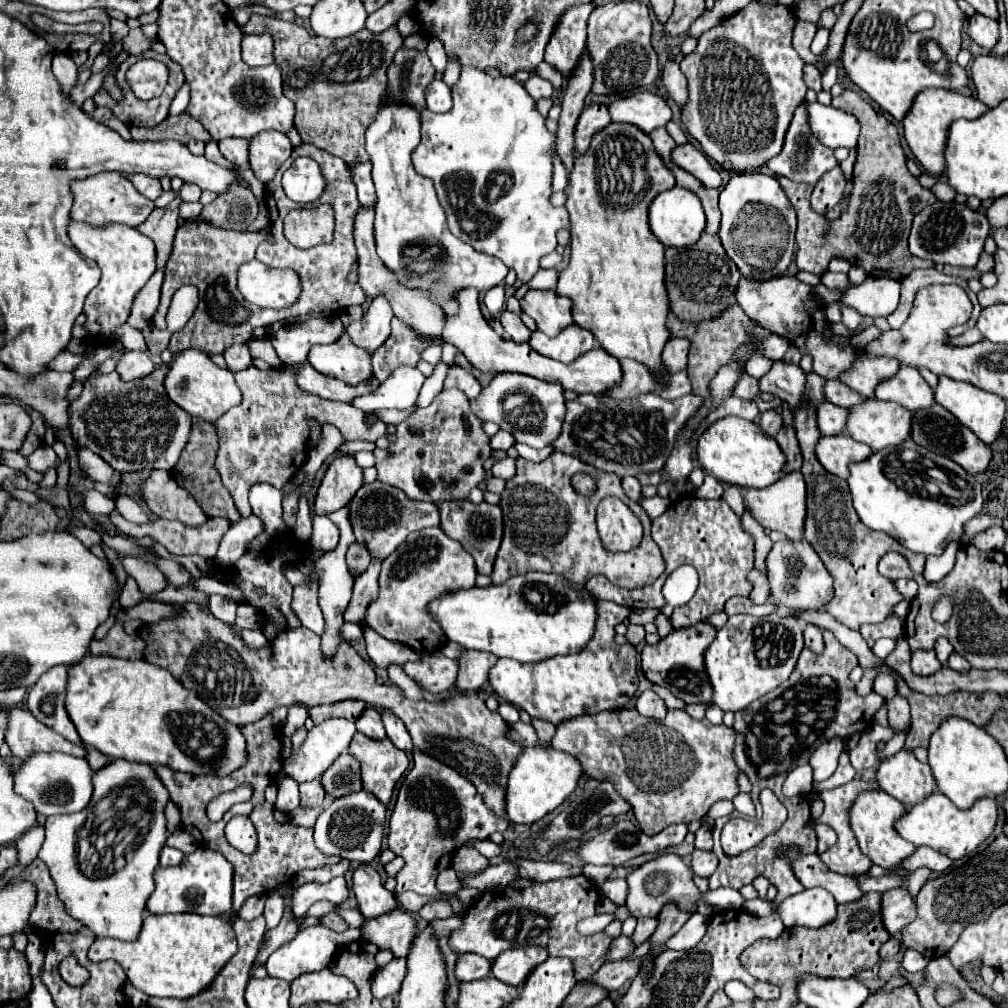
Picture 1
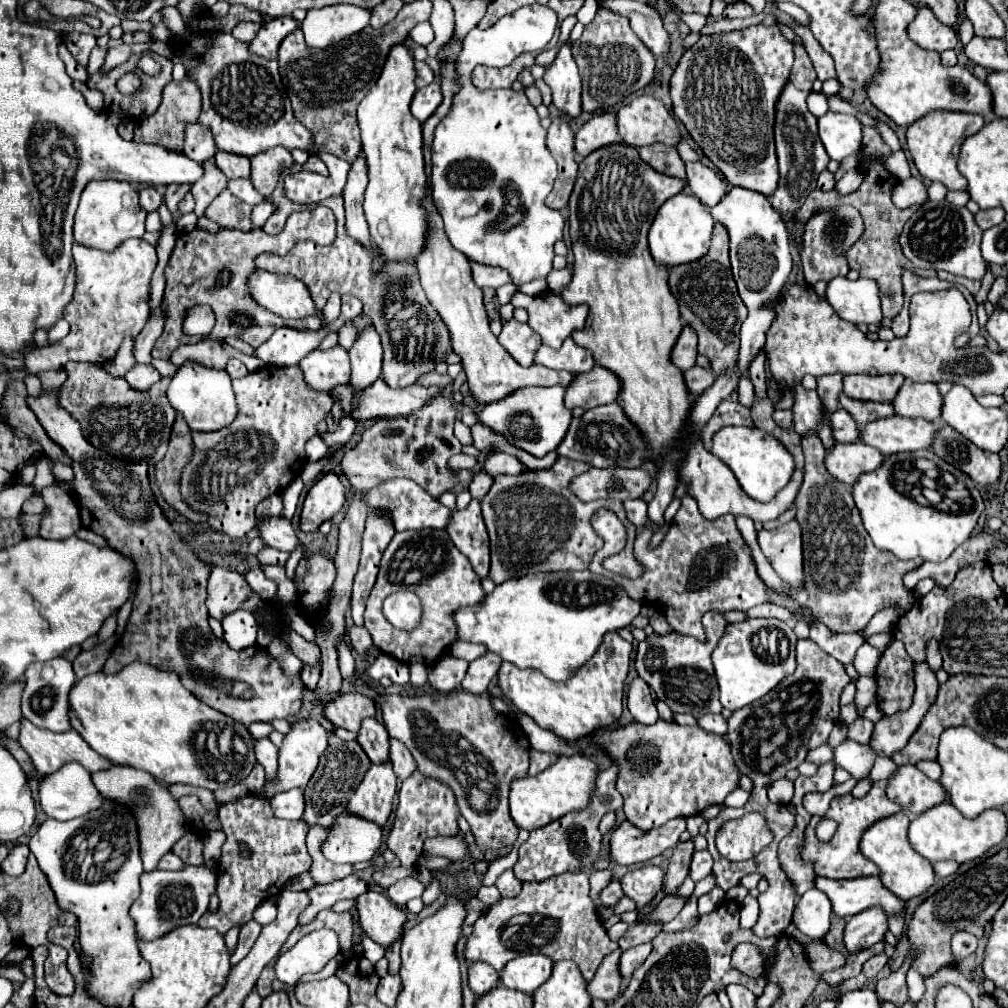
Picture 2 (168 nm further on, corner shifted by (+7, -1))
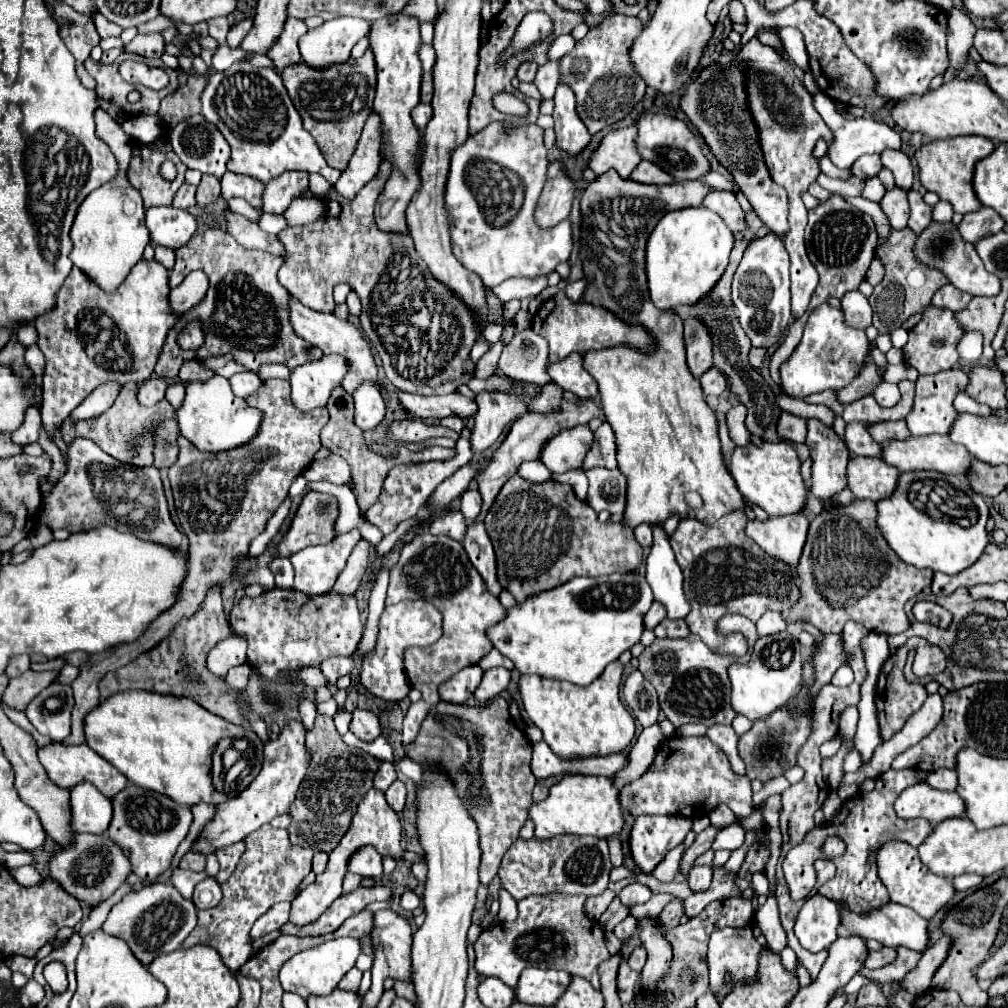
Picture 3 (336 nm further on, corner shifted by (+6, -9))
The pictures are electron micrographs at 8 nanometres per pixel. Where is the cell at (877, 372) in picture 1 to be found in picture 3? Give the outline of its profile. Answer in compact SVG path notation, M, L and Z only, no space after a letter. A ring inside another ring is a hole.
M900 380L898 388L900 388L902 396L896 406L884 408L874 400L874 396L864 396L862 400L856 400L856 402L844 406L842 418L846 422L862 422L862 424L876 424L876 422L884 422L884 420L906 418L906 414L912 408L912 400L914 400L914 382Z

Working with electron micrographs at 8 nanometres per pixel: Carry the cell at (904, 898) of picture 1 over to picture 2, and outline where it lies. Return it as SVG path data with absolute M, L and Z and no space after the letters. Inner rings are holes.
M869 908L847 920L845 926L845 948L849 952L859 952L861 948L871 948L881 942L887 932L887 914L881 908Z

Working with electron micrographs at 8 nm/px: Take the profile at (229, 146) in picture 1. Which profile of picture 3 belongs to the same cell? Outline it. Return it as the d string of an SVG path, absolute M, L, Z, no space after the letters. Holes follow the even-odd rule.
M226 172L222 176L222 196L226 200L240 196L254 208L260 208L260 196L262 196L264 184L260 180L254 180L252 176L242 176L234 172Z

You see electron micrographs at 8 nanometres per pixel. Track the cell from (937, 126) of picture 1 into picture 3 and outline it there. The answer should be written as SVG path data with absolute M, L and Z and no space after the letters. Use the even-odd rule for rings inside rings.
M954 136L948 140L936 140L930 144L922 144L914 158L918 162L918 176L926 190L936 192L942 200L950 202L954 206L954 212L968 214L980 208L978 198L974 196L972 188L972 174L974 164L982 158L986 158L994 150L994 142L984 136Z

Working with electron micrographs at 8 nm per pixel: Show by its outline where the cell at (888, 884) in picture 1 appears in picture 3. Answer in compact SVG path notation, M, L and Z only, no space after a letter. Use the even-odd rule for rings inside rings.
M890 840L884 846L880 846L878 852L876 852L876 864L878 864L878 876L886 884L888 892L890 892L890 900L892 902L900 902L900 904L916 910L926 920L932 918L942 906L946 906L954 896L952 882L948 878L932 874L920 862L918 850L914 846L910 846L908 842Z

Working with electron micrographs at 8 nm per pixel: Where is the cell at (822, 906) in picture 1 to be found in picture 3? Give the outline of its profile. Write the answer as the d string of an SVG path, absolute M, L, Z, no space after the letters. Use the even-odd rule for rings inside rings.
M814 894L804 902L796 918L794 932L806 950L820 952L838 938L836 932L838 924L840 924L838 904L830 898Z

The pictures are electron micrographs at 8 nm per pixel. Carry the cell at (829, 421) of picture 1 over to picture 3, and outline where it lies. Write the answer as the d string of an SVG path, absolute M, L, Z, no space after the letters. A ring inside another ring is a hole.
M858 422L846 424L844 440L846 440L848 452L854 456L880 456L880 452L882 452L882 446L878 442L874 442L870 438L866 426L858 424Z

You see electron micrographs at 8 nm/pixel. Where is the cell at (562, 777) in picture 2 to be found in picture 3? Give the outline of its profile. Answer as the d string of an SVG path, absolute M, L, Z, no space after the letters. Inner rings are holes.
M564 776L550 788L546 800L534 802L530 806L528 818L534 822L536 838L552 838L560 834L608 838L610 834L618 834L624 826L618 790L614 788L612 780L604 776Z

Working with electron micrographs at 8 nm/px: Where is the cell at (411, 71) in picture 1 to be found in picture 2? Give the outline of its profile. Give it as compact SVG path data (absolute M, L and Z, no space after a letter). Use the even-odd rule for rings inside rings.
M415 62L415 70L417 70L417 88L423 88L435 80L433 70L425 62Z

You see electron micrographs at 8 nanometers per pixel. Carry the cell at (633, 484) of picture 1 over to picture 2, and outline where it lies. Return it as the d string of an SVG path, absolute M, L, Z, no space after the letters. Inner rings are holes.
M641 498L639 500L625 500L623 508L625 508L625 514L631 524L635 524L637 528L647 524L647 504Z

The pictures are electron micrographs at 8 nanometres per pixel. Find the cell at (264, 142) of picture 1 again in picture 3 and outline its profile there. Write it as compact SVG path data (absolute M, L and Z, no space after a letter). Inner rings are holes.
M290 170L268 180L262 192L262 210L282 214L288 204L308 188L308 172Z

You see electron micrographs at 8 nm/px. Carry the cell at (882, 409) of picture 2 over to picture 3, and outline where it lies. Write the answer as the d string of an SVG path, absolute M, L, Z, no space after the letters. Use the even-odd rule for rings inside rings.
M890 420L890 422L872 424L872 426L868 426L868 432L870 432L870 436L872 436L878 444L886 444L886 440L892 440L892 438L904 440L906 436L910 436L910 432L908 432L904 420L898 420L898 422L892 422L892 420Z

